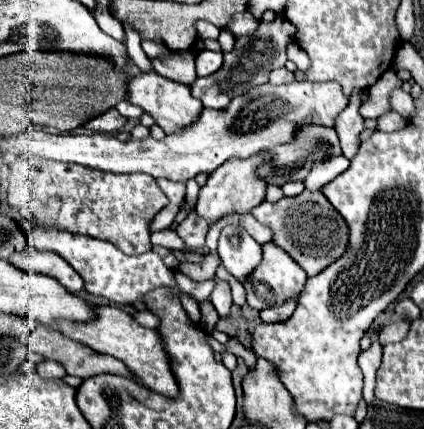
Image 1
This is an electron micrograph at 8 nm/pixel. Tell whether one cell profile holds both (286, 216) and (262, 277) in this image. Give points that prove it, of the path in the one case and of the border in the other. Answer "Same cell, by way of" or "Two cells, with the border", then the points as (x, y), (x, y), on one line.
Two cells, with the border (273, 241), (277, 246), (283, 247), (283, 250), (286, 250), (293, 257), (293, 260), (303, 268), (308, 277)

